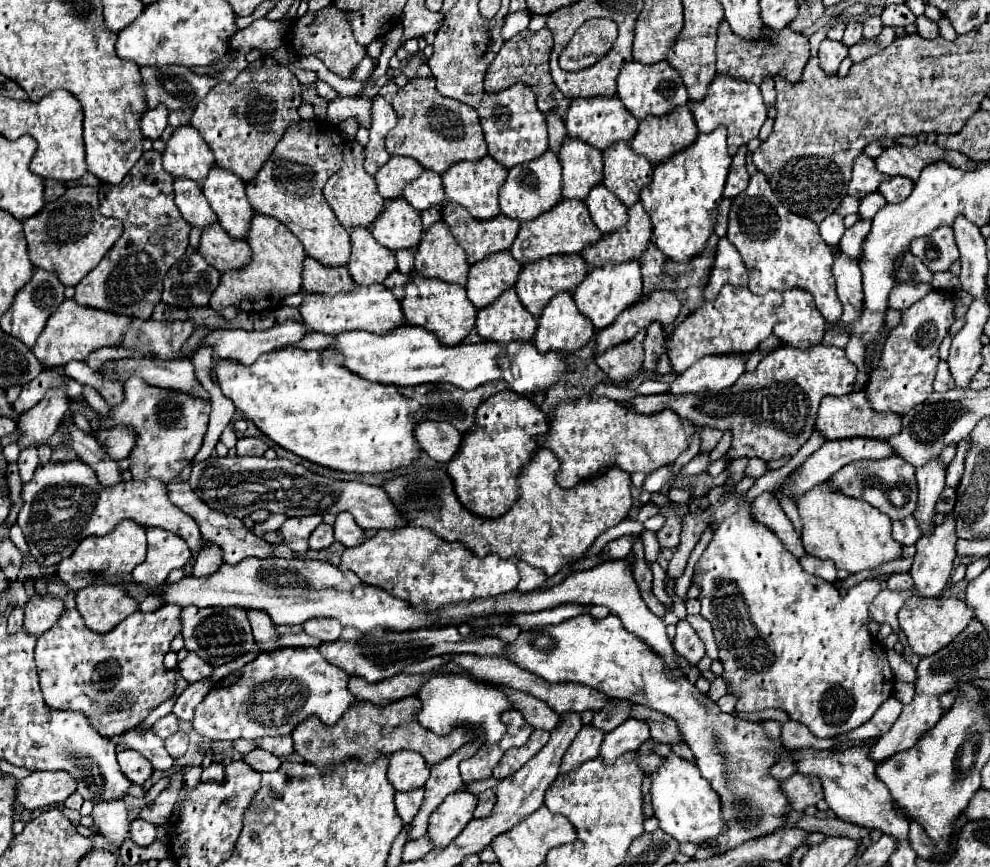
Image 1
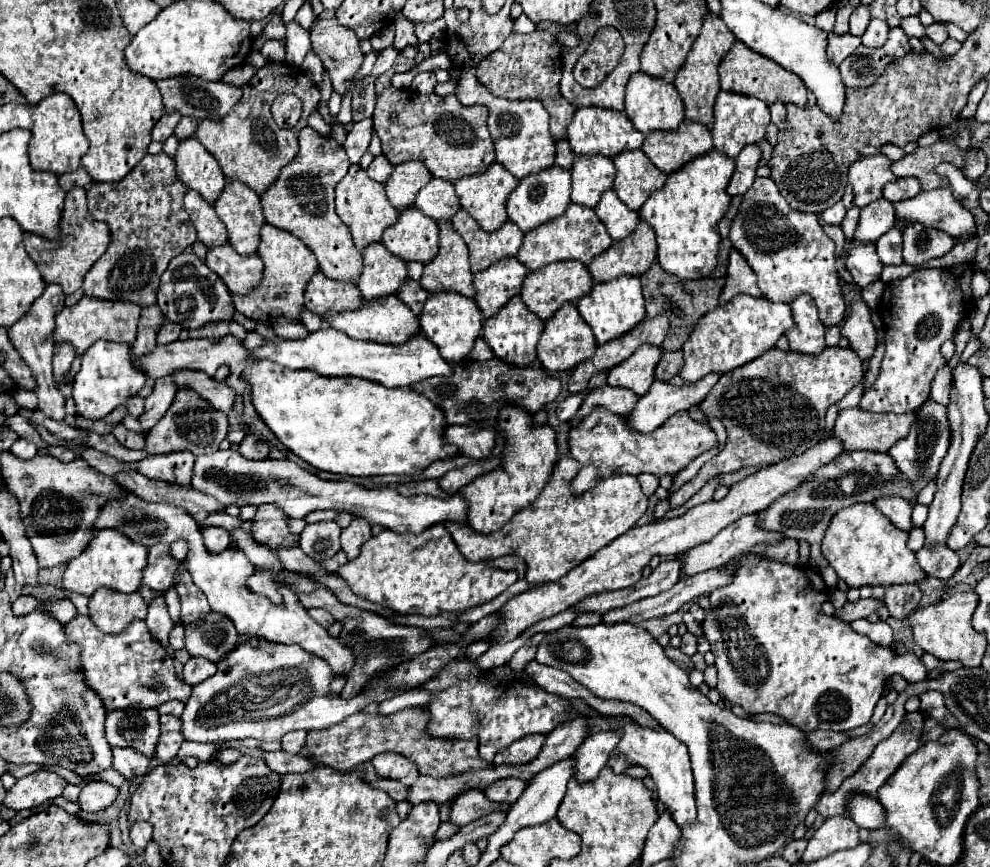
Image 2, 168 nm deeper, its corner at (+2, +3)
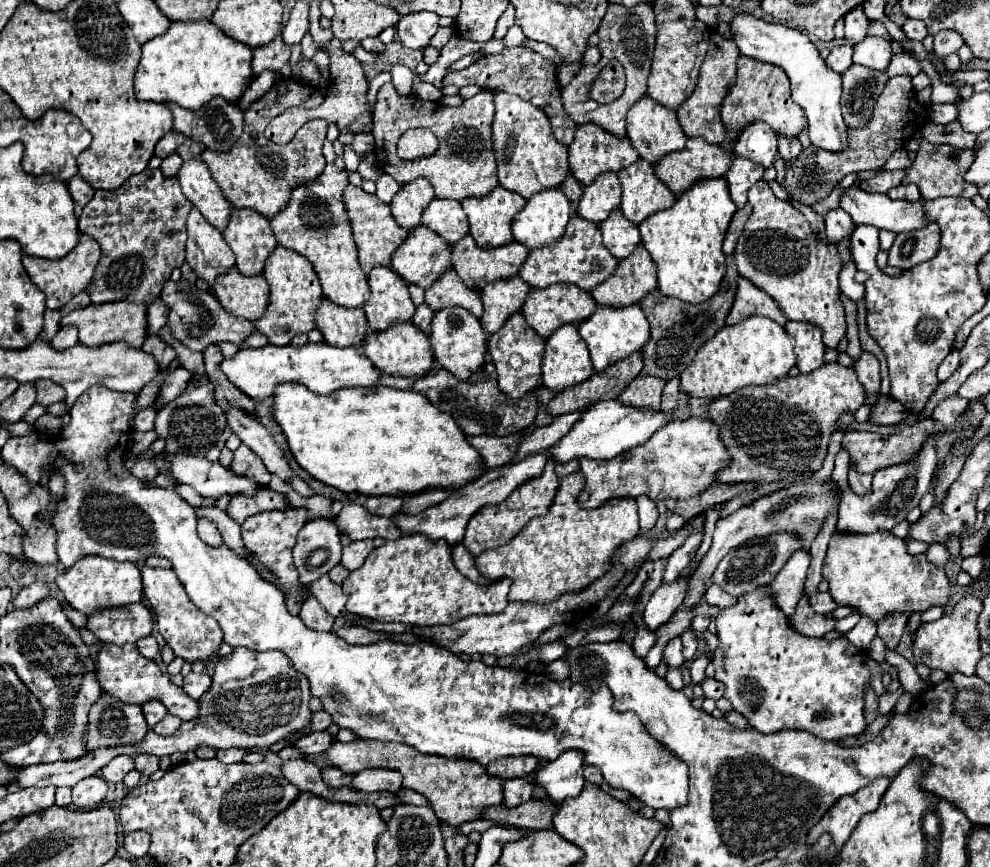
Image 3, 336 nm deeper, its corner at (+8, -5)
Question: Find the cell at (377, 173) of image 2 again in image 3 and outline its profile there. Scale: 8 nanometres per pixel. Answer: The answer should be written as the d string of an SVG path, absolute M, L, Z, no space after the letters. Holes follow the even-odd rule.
M380 175L378 179L376 179L376 197L378 199L382 199L384 203L388 203L390 205L390 201L392 201L392 197L394 197L394 193L400 189L400 183L396 183L390 175Z

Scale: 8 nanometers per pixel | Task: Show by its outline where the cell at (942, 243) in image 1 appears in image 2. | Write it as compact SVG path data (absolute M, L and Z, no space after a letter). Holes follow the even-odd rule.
M910 223L904 227L904 263L922 265L928 259L942 257L954 247L954 237L944 231Z

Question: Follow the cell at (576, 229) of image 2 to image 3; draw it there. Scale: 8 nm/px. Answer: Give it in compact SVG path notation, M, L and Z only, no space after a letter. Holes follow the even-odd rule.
M574 215L568 221L562 239L558 239L556 243L532 249L528 253L526 261L520 265L518 275L530 287L548 287L552 283L574 283L582 287L584 291L590 291L592 287L596 287L596 283L602 283L604 279L608 279L608 275L612 275L612 271L616 269L616 263L618 263L616 257L602 245L598 225Z

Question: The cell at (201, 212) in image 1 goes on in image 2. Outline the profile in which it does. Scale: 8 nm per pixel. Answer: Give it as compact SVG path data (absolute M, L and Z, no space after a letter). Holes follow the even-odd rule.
M188 191L184 197L184 207L190 215L190 221L194 223L198 231L198 241L204 243L208 249L220 247L222 243L228 243L226 227L218 219L214 207L206 203L196 191Z

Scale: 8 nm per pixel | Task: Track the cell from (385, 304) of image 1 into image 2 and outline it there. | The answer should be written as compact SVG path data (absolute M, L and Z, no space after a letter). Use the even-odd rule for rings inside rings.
M390 295L386 299L378 301L364 301L358 311L344 311L344 313L330 313L324 317L324 323L344 331L348 337L362 339L362 341L376 341L376 343L388 343L388 345L402 345L410 337L420 333L418 327L418 315L414 315L398 297Z

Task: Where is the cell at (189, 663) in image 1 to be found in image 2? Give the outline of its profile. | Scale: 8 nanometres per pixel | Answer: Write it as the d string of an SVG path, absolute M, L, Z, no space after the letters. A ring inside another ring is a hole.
M192 657L186 665L184 665L184 681L188 685L198 685L204 679L212 677L216 673L216 663L210 663L202 657Z

